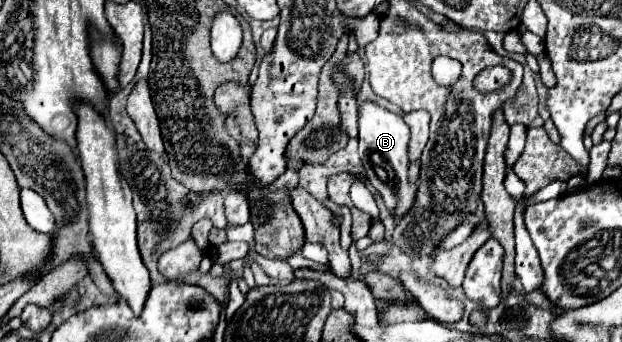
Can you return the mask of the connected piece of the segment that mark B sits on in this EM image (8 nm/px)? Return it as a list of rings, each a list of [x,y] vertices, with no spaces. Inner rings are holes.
[[[365,100],[359,108],[359,156],[365,168],[365,176],[369,178],[371,186],[381,194],[387,208],[393,212],[393,218],[403,216],[413,204],[417,186],[407,182],[407,140],[409,128],[399,114],[393,114],[387,108],[377,106],[371,100]]]

